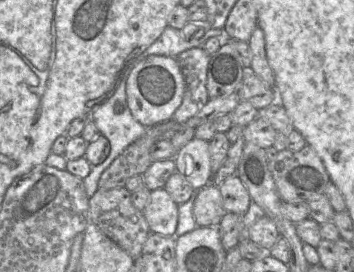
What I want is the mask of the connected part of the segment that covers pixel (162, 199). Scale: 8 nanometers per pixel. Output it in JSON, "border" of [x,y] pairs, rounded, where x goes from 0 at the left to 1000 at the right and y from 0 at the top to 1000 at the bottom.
{"border":[[[463,691],[427,702],[401,776],[424,853],[458,868],[492,864],[503,816],[503,757]]]}

